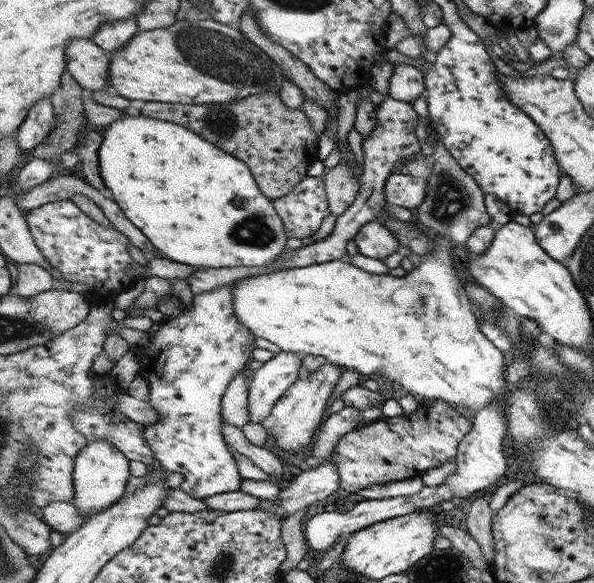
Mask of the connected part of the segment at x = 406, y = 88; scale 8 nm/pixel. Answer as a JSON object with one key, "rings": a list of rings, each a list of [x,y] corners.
{"rings":[[[409,63],[395,66],[389,80],[388,96],[412,104],[424,92],[425,80],[419,68]]]}

